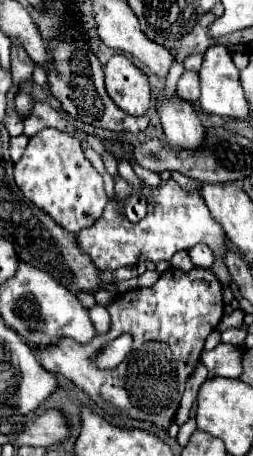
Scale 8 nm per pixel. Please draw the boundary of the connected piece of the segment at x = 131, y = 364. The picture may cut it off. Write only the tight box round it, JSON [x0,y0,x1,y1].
[36,267,222,431]

